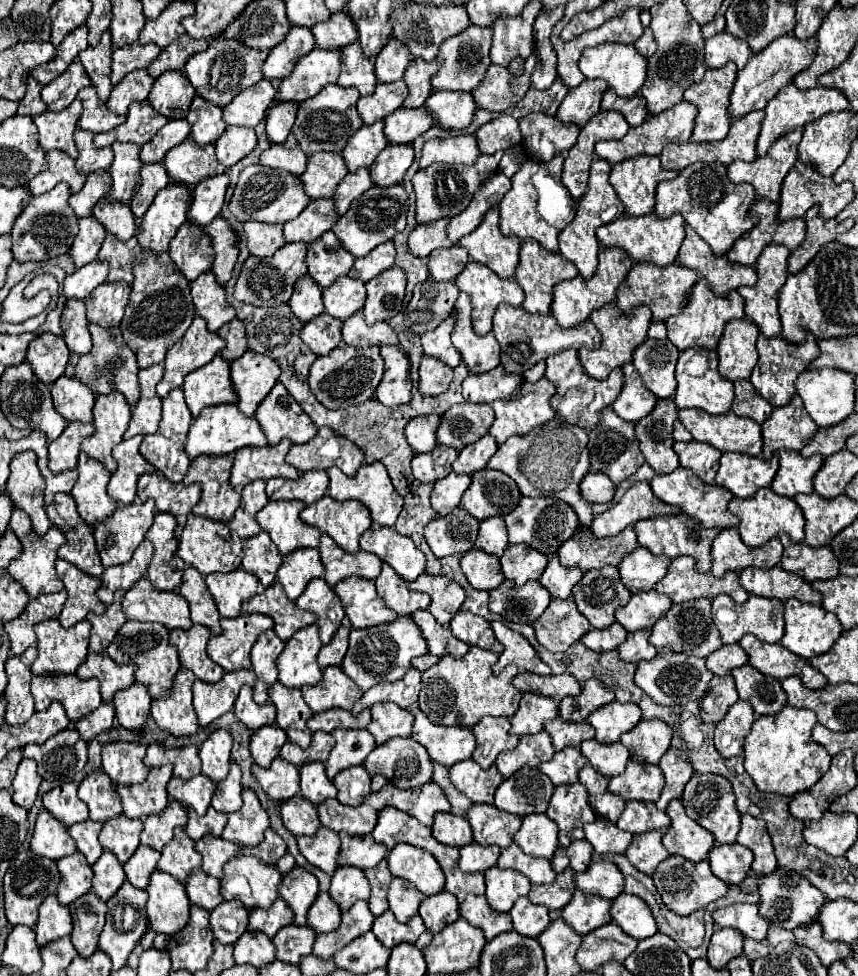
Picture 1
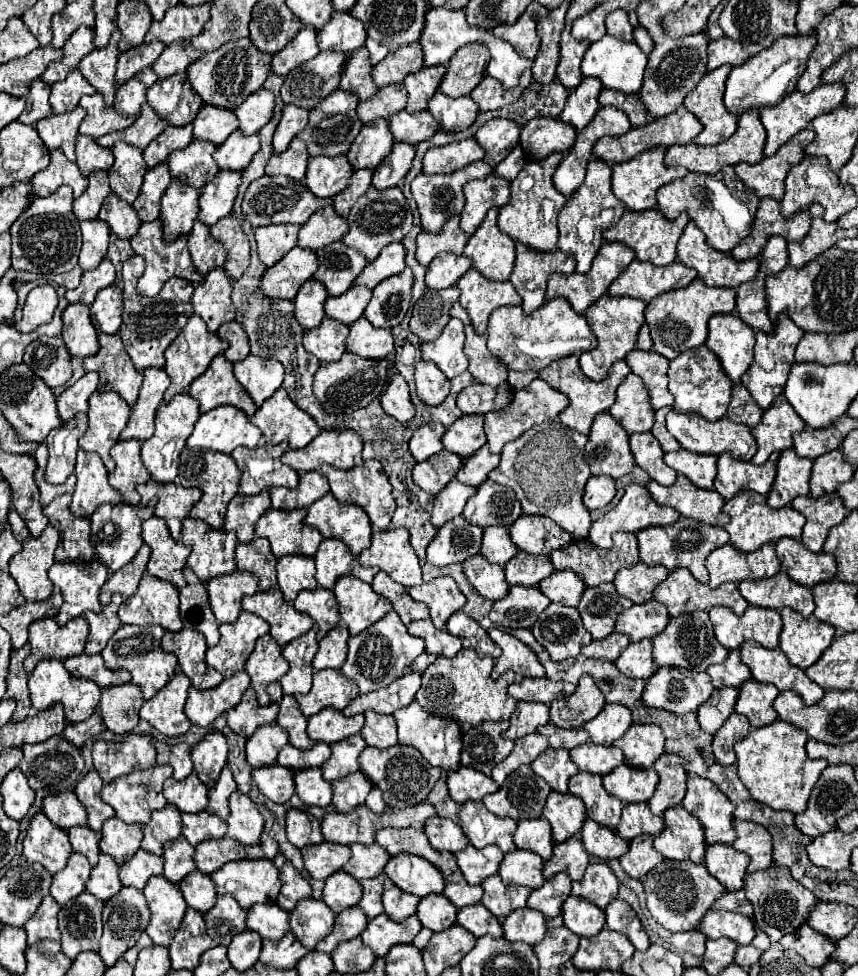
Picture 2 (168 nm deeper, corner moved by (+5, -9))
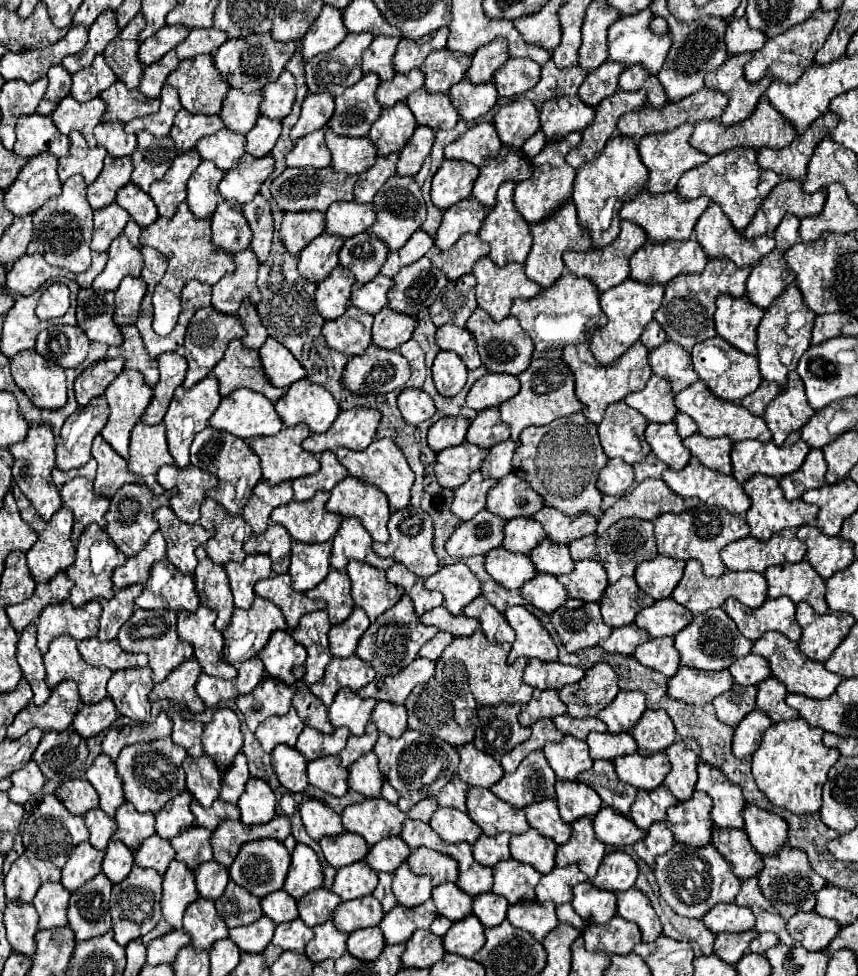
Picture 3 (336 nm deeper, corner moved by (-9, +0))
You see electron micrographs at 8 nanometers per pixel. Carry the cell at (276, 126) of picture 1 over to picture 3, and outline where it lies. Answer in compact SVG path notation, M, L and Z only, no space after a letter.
M309 93L301 107L301 117L291 129L291 139L299 139L311 131L323 129L333 117L333 97L329 93Z

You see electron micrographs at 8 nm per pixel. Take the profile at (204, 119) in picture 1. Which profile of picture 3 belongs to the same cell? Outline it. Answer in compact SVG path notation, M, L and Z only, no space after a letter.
M231 89L223 101L223 109L219 117L223 117L225 127L235 133L249 133L259 119L259 105L263 101L263 93L243 93L239 89Z

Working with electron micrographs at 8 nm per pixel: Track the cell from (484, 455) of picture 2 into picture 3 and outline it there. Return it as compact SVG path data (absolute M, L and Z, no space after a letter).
M511 439L501 441L495 447L491 447L483 465L481 465L483 477L503 479L505 475L509 475L511 469L513 469L511 459L513 459L513 453L515 453L517 447L519 447L519 441L511 441Z

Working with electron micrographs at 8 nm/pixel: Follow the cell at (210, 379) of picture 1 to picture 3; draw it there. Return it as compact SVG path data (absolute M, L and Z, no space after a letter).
M241 339L231 341L223 359L215 365L213 373L219 379L219 393L223 397L227 397L235 389L247 387L277 403L287 391L287 387L275 387L271 385L271 381L267 381L259 351L247 349Z

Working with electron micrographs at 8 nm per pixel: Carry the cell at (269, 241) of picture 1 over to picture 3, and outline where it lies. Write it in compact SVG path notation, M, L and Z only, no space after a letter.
M299 211L285 213L281 225L281 241L289 249L291 255L299 255L301 249L309 245L317 235L323 233L325 213L319 211Z

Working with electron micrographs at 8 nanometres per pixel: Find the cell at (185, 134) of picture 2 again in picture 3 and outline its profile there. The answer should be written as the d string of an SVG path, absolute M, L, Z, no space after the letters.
M181 109L175 115L171 137L177 145L177 151L183 153L183 151L189 151L201 137L217 133L223 127L225 125L219 115L193 115Z

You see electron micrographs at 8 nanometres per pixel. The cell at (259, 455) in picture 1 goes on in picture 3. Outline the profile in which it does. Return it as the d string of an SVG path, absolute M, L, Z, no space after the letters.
M295 425L295 427L283 427L281 433L273 435L273 437L253 437L251 439L251 449L259 455L261 459L261 469L263 469L263 479L269 481L271 485L277 485L281 481L293 481L297 477L303 475L313 475L319 471L319 461L315 455L307 453L301 443L305 437L309 437L311 431L307 429L307 425Z

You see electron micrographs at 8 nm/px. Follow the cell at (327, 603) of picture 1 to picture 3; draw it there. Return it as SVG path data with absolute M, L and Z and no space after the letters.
M331 569L331 573L315 589L307 591L307 597L327 601L327 613L331 625L345 621L353 611L351 581L345 571Z

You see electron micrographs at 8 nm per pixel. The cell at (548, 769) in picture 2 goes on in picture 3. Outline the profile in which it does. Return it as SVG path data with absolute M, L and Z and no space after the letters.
M563 737L561 743L547 743L543 751L557 779L575 781L581 771L587 771L593 765L587 743L575 737Z

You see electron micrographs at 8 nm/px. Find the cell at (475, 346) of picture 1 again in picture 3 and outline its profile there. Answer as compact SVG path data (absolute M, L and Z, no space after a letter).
M477 309L471 319L467 321L467 329L471 331L471 335L477 341L479 347L479 355L483 365L493 371L493 373L509 373L509 375L519 375L523 373L523 369L527 369L527 365L531 363L535 345L531 341L531 337L527 337L527 333L521 329L519 321L515 317L507 317L503 321L491 321L491 317L487 317L487 313L483 309Z

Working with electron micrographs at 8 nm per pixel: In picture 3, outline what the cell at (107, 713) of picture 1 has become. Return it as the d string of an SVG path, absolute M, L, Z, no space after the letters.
M105 697L95 705L83 705L73 719L73 727L83 739L89 739L105 731L115 719L117 719L117 709L113 701Z

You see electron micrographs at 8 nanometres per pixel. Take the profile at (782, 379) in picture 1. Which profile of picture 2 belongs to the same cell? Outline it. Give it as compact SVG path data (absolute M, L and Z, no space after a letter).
M781 314L779 318L779 324L777 328L771 332L771 334L765 334L765 332L757 332L755 334L755 358L749 366L749 370L743 374L743 386L749 390L749 394L753 396L753 400L763 408L767 410L771 406L771 402L783 394L785 390L785 382L787 382L787 376L789 376L789 370L793 366L793 354L795 354L795 348L799 344L799 340L803 338L805 332L801 332L793 320L789 320L785 314Z

